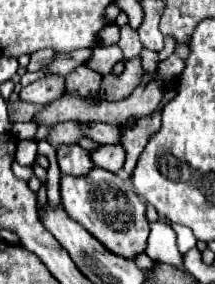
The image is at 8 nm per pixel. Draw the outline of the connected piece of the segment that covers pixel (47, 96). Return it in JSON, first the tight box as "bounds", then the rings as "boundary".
{"bounds":[19,76,65,104],"boundary":[[[47,76],[41,78],[19,92],[21,102],[31,102],[31,104],[49,104],[55,98],[61,98],[65,94],[65,78],[63,76]]]}

